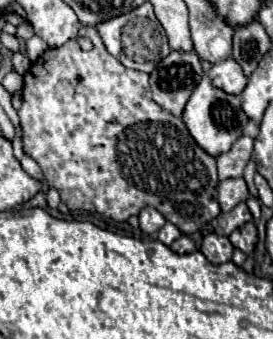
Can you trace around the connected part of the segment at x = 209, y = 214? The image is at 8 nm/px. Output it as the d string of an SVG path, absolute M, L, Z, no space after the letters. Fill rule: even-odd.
M82 27L78 35L90 37L94 49L82 51L76 39L66 41L62 47L46 49L24 75L22 107L18 109L24 153L40 165L48 185L58 189L60 201L70 211L80 209L126 221L138 215L140 209L154 207L184 235L210 223L220 213L216 201L216 159L196 145L180 117L156 105L146 73L120 65L104 49L94 27Z

